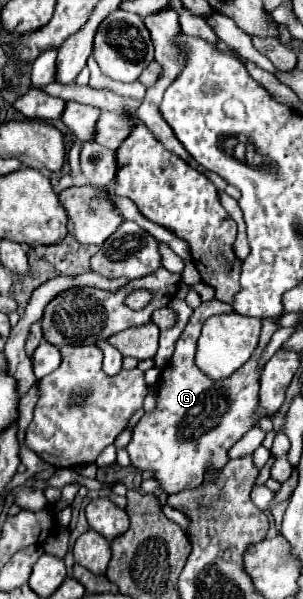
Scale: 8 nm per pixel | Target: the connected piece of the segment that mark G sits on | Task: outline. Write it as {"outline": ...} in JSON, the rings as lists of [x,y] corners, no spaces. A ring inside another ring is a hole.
{"outline":[[[208,300],[194,310],[188,326],[176,342],[172,358],[162,368],[156,408],[140,418],[132,432],[132,440],[126,446],[132,464],[140,470],[154,472],[154,478],[160,482],[160,488],[168,496],[198,488],[204,482],[204,472],[208,468],[220,470],[228,462],[226,454],[234,442],[238,442],[254,426],[254,410],[258,404],[260,388],[256,360],[278,326],[270,318],[262,320],[264,326],[256,354],[236,374],[214,382],[194,364],[196,340],[200,336],[202,324],[214,314],[232,314],[232,306],[220,300]]]}

